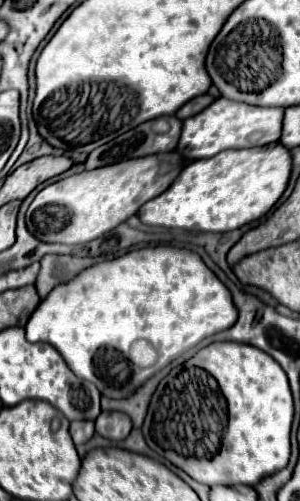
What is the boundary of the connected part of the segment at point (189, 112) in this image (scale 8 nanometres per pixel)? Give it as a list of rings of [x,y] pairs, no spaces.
[[[203,94],[203,96],[197,96],[197,98],[193,98],[191,102],[187,102],[183,108],[179,108],[179,112],[177,112],[177,116],[181,118],[181,120],[185,120],[185,118],[189,118],[189,116],[195,116],[195,114],[199,114],[201,110],[205,110],[211,102],[213,102],[215,98],[211,96],[211,94]]]

